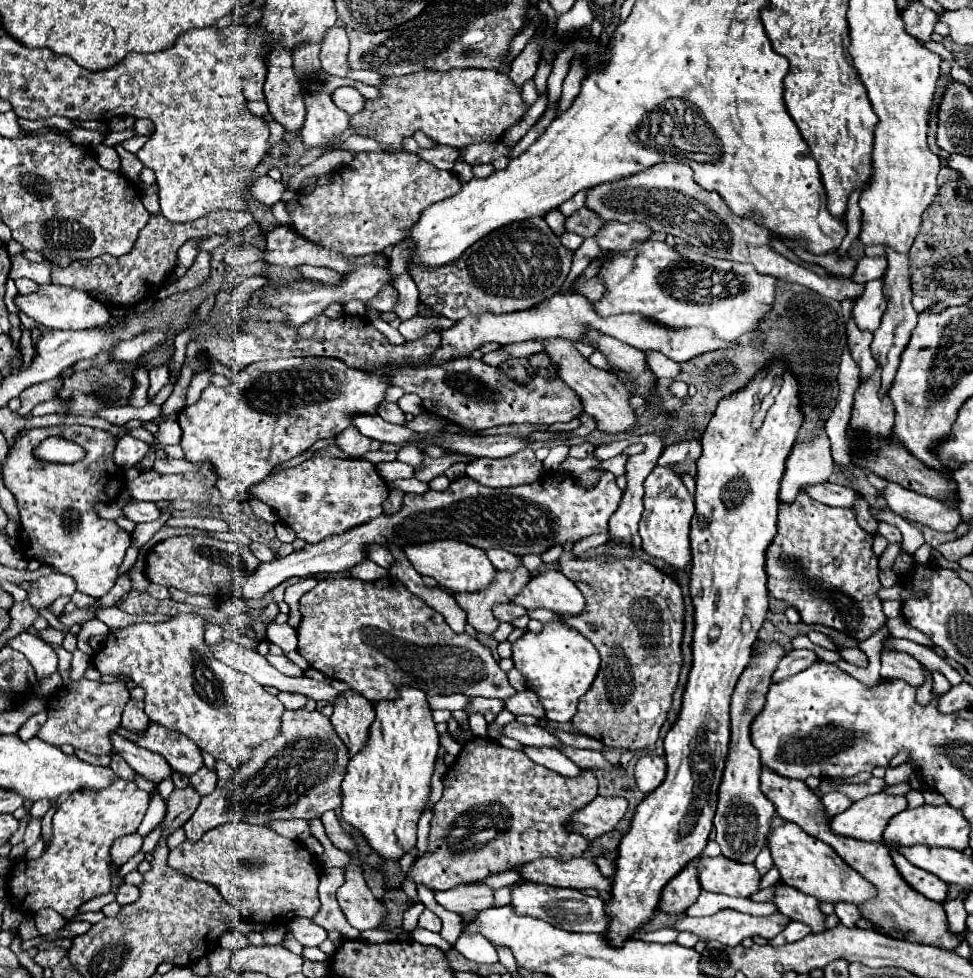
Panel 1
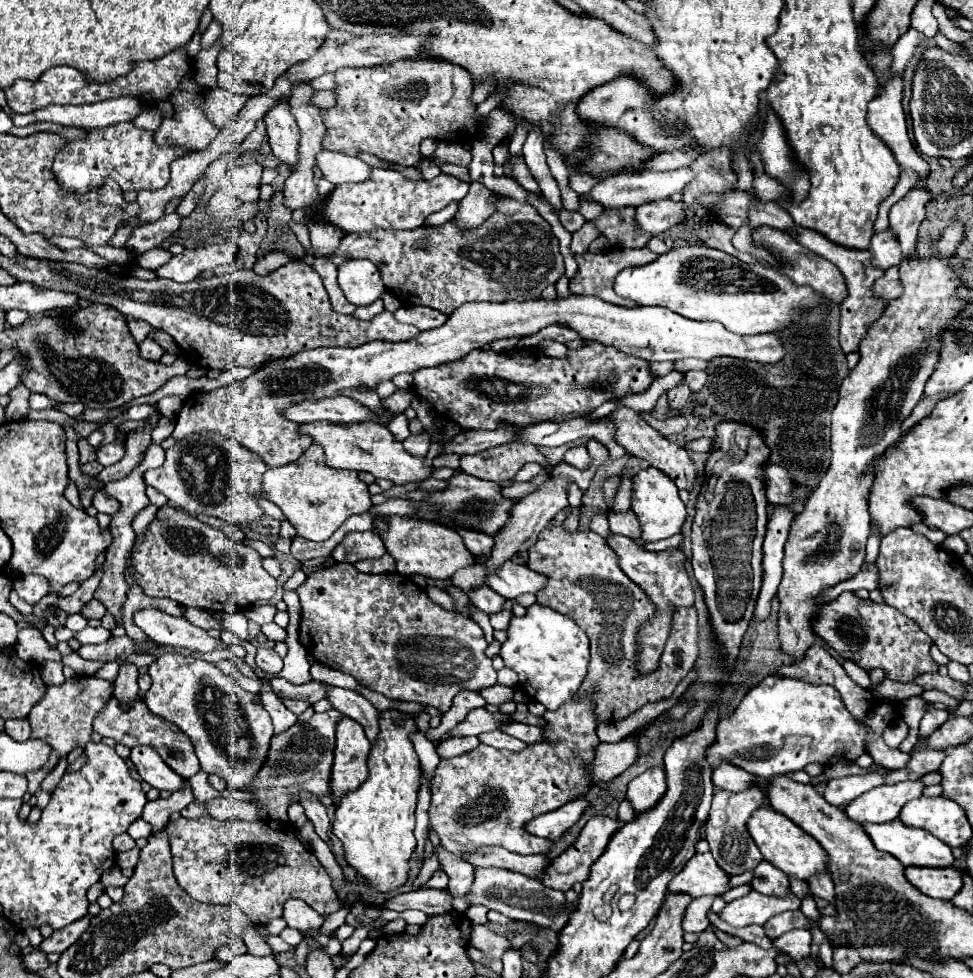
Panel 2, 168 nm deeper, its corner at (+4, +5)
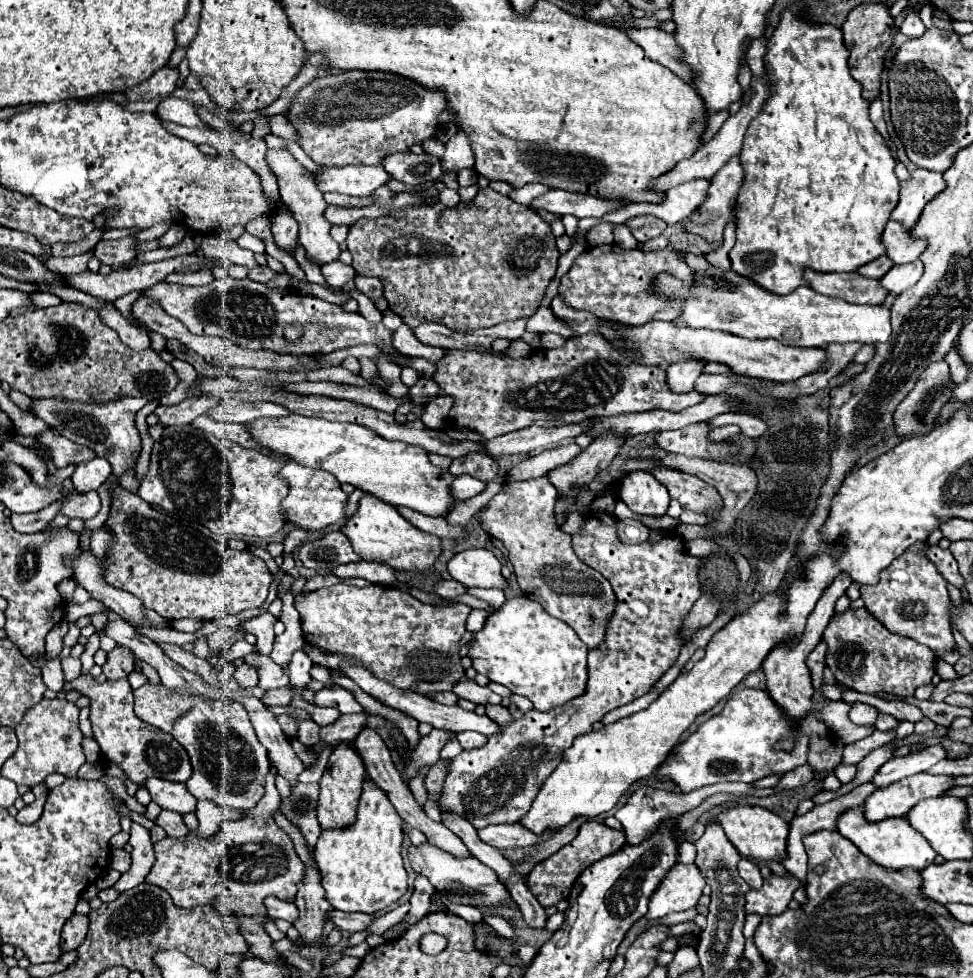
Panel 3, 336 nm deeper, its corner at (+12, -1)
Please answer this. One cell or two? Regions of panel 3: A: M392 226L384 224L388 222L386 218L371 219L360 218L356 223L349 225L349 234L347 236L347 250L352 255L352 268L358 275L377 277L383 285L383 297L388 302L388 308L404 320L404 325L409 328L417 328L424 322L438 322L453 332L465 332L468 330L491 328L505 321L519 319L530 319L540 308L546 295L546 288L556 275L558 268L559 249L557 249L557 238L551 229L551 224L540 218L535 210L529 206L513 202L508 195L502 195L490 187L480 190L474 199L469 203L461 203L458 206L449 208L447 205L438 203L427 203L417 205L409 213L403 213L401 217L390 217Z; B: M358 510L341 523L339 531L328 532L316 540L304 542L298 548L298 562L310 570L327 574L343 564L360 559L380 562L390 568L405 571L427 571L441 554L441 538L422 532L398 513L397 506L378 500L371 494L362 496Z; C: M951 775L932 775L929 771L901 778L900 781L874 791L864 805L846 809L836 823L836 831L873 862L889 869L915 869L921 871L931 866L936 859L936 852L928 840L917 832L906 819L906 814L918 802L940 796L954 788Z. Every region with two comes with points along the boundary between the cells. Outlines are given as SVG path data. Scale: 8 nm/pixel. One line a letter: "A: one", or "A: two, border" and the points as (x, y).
A: one
B: two, border (338, 531), (345, 535), (353, 551), (360, 558)
C: two, border (863, 805), (864, 816), (869, 821), (879, 821), (885, 817), (904, 817)

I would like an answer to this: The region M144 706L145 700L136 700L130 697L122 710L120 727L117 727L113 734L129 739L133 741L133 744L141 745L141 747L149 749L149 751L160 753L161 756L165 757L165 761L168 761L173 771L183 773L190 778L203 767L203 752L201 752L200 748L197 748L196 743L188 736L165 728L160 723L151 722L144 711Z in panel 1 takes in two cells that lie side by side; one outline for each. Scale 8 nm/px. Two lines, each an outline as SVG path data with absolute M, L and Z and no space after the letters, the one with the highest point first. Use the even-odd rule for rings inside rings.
M129 698L128 703L122 710L121 725L130 731L142 732L151 723L150 718L144 711L145 700Z
M151 722L142 732L130 731L123 725L117 727L113 734L133 741L149 751L160 753L168 761L173 771L183 773L190 778L203 767L203 752L188 736L172 731L160 723Z

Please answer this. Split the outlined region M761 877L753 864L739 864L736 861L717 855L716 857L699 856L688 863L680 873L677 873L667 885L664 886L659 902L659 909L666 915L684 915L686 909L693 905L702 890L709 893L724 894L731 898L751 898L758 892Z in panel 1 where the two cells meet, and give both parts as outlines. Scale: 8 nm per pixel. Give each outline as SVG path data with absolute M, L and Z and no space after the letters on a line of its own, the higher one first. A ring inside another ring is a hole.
M722 855L699 856L696 869L701 889L709 893L751 898L759 890L761 877L753 864L739 864Z
M699 858L693 859L680 873L677 873L664 886L659 902L659 909L666 915L684 915L686 909L693 905L703 890L698 881L697 869Z

